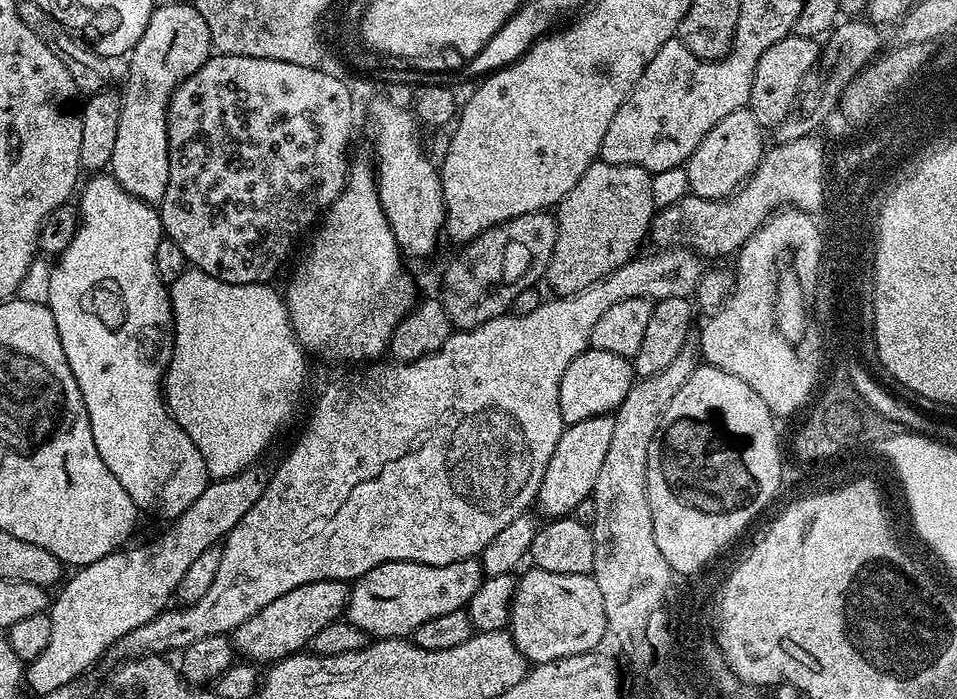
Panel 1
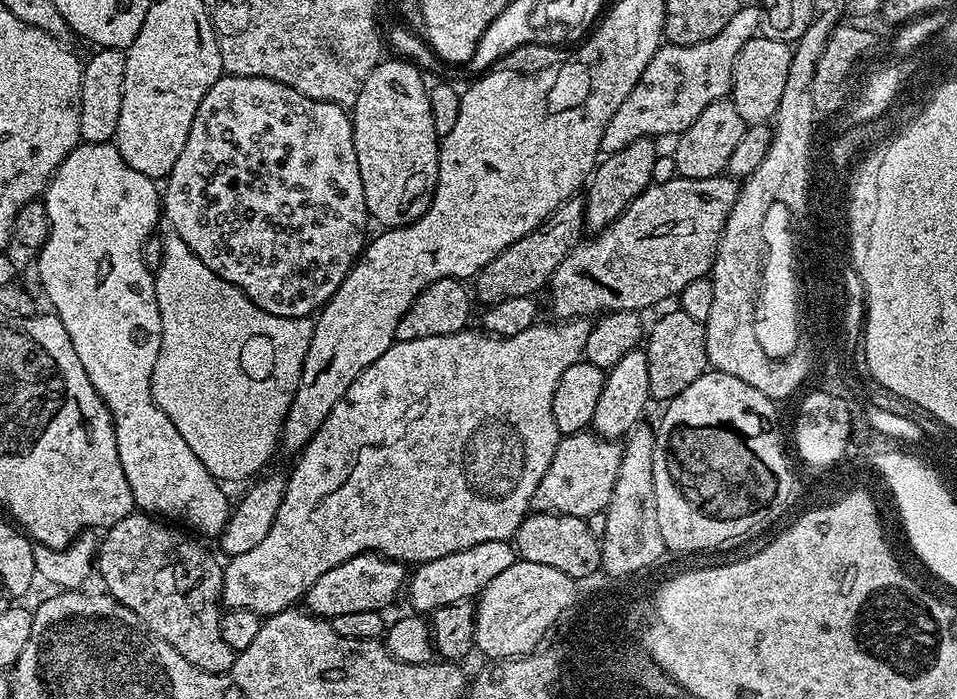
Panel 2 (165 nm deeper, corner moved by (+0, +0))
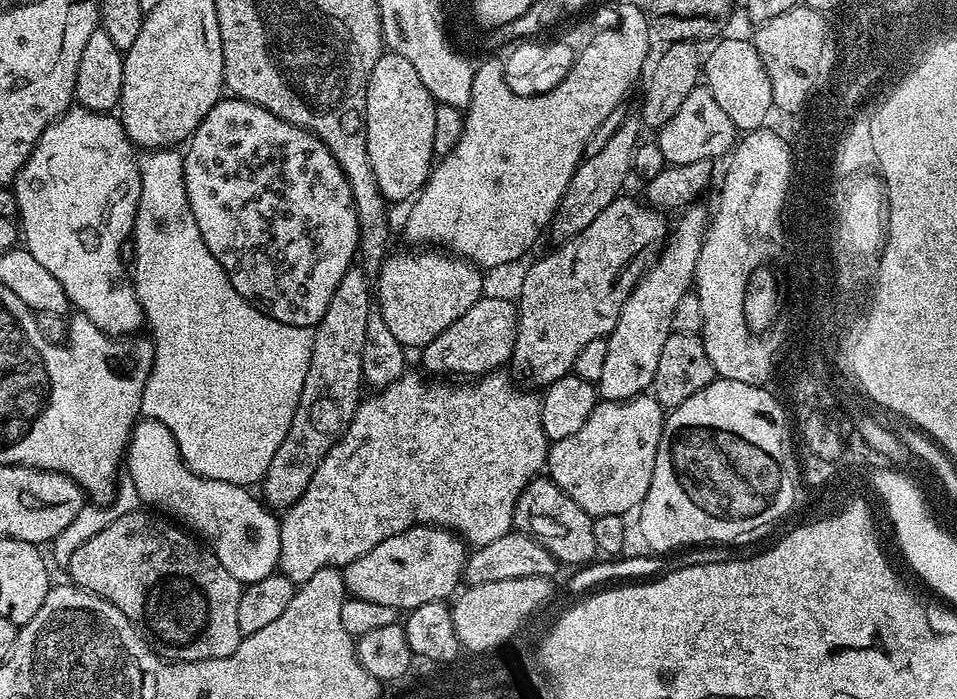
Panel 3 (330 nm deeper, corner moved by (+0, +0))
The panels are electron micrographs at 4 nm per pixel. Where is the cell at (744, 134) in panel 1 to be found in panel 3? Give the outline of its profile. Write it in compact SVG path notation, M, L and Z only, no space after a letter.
M706 86L690 90L682 107L678 109L678 114L674 114L674 118L670 118L666 126L658 129L655 137L656 145L662 150L665 165L686 164L702 159L715 161L723 152L724 155L731 153L737 140L734 122L730 122L730 117L718 107L718 102L714 102L714 94L710 94Z

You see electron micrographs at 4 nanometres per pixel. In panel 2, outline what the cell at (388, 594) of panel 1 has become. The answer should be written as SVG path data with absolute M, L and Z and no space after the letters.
M495 540L478 542L478 546L446 554L446 558L434 558L425 564L415 565L406 580L406 596L412 599L411 611L416 614L431 614L434 609L442 606L450 606L463 600L471 601L479 597L484 588L517 559L516 549L509 541Z

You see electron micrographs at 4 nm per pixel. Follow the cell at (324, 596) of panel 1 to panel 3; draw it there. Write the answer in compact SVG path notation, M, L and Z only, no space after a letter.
M407 528L405 532L378 542L374 550L362 554L362 558L343 569L347 595L397 610L411 610L435 600L447 601L462 584L466 559L464 548L465 541L447 528Z

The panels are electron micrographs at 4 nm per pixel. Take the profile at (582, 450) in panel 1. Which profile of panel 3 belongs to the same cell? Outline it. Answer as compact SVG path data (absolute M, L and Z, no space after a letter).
M689 204L679 213L681 216L674 220L664 247L640 277L630 298L626 298L614 330L606 337L606 363L598 382L598 392L603 399L633 400L635 396L651 389L662 346L666 346L666 338L673 333L674 309L685 292L693 287L696 278L696 259L710 223L709 209L707 212L701 204Z

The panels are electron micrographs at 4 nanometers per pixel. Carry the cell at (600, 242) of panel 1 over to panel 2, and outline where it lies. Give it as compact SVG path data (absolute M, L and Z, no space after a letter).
M645 138L638 142L630 142L617 152L609 152L597 163L583 193L584 202L584 227L589 233L601 232L607 224L614 222L642 194L652 182L654 162L658 155L657 141Z

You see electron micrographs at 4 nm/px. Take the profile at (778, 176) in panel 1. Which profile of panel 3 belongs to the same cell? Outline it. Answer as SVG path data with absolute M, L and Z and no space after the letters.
M628 194L617 196L598 218L594 218L594 222L590 222L590 226L586 226L586 230L582 230L582 234L563 241L549 256L527 265L518 299L520 317L510 361L511 371L517 377L533 380L539 386L552 384L572 372L574 358L578 358L589 342L605 339L612 333L626 298L630 298L636 283L664 247L670 231L670 220L664 217L667 215L663 211L639 202L631 200Z

